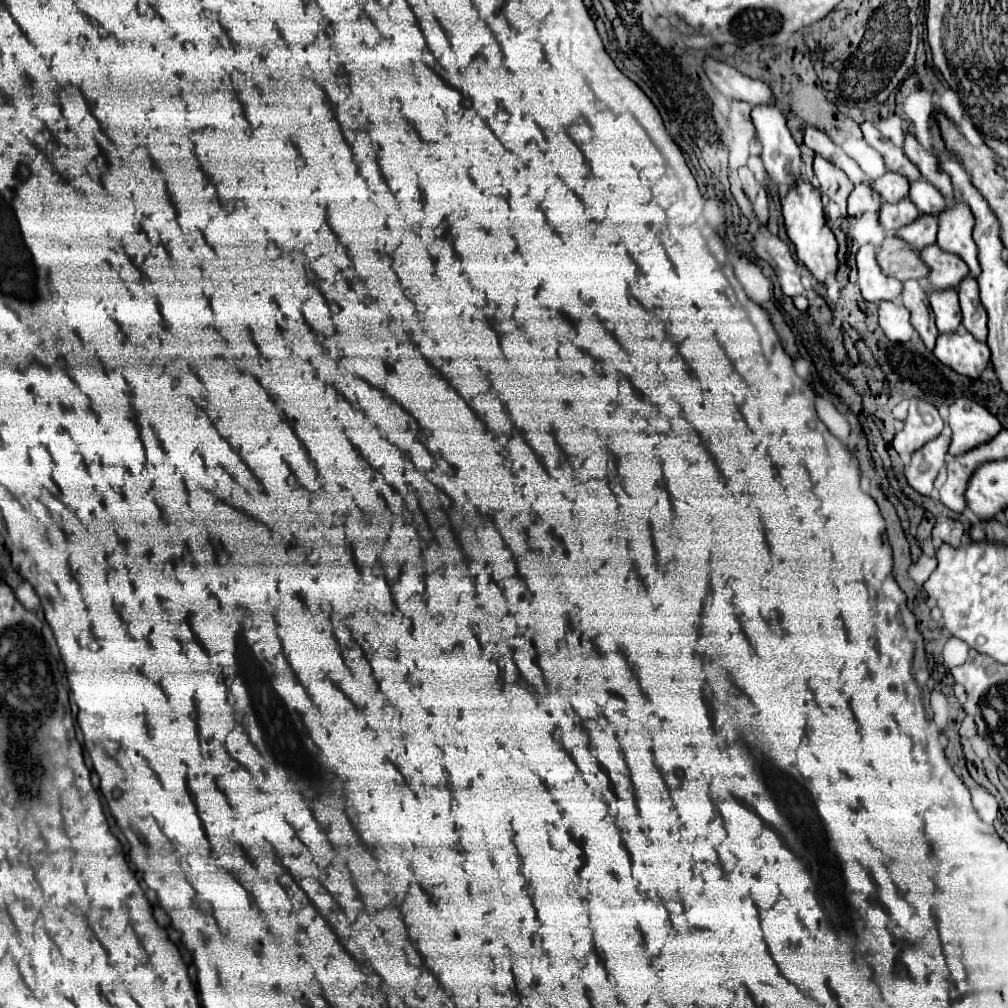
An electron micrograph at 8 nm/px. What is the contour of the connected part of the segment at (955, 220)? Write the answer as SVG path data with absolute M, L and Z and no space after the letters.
M956 198L954 204L948 206L948 210L944 210L938 216L938 246L946 252L954 252L956 256L960 256L968 268L970 268L970 276L978 278L978 274L982 272L978 266L978 258L976 258L976 246L972 240L972 230L974 230L974 216L970 212L970 208L960 202L960 198Z

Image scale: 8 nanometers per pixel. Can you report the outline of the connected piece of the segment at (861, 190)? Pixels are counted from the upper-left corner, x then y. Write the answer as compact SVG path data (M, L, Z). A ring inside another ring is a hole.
M856 184L850 198L848 198L848 214L860 214L860 212L876 212L882 206L882 198L868 186L868 184Z

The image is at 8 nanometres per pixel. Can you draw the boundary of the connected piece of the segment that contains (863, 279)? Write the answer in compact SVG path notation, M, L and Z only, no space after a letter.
M866 244L856 254L858 262L858 280L860 280L860 292L864 300L868 302L880 302L880 300L896 300L902 294L902 282L888 278L882 274L878 262L876 262L876 248Z

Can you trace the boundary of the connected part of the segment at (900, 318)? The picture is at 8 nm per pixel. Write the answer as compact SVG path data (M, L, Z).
M880 302L880 328L892 342L908 342L914 336L910 312L900 302Z

